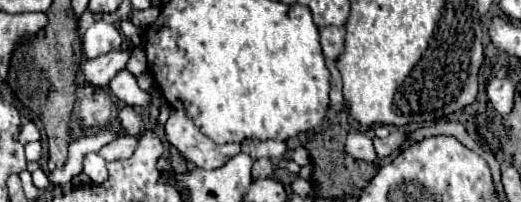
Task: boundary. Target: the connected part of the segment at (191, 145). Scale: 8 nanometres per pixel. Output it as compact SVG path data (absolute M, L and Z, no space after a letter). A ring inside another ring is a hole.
M171 110L165 122L165 136L189 162L205 170L219 168L241 152L239 144L215 144L203 136L191 118L187 118L185 110Z

